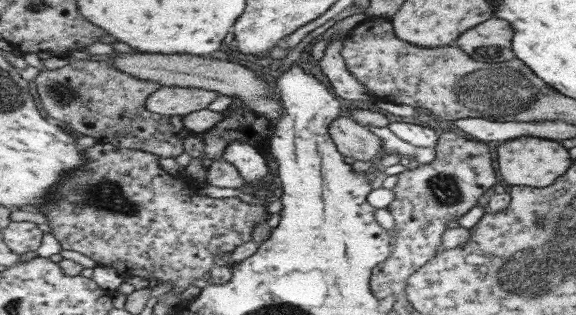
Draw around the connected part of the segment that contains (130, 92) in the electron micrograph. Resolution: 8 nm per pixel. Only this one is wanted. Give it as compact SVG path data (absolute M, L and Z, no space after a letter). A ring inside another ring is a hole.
M80 60L67 63L63 68L41 71L35 83L44 111L54 119L64 121L71 130L96 138L99 144L115 144L119 148L154 152L159 156L178 157L186 151L184 139L195 135L186 127L186 117L162 115L150 111L150 96L156 93L162 84L137 79L136 76L119 71L111 61Z

